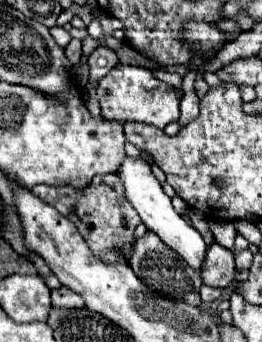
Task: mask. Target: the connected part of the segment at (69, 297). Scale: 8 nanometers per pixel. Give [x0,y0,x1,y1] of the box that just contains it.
[52,287,86,309]

